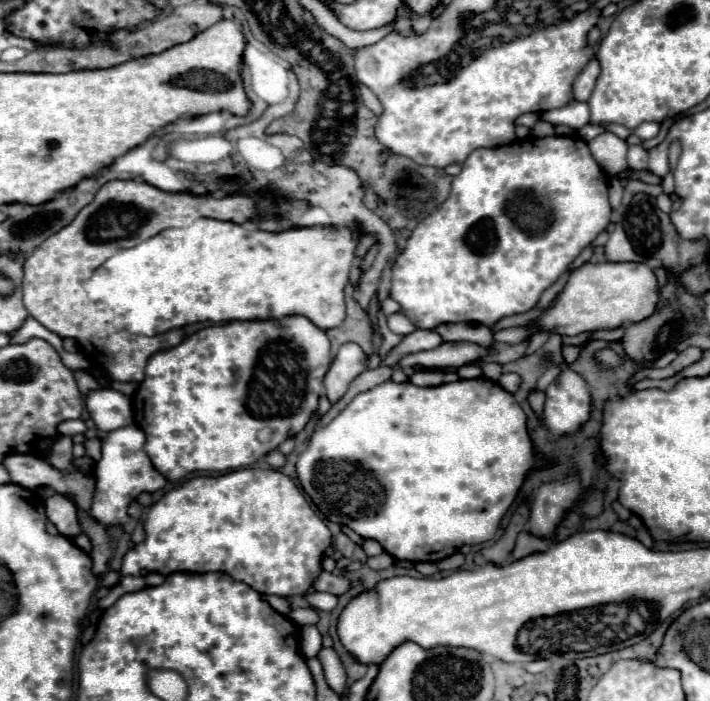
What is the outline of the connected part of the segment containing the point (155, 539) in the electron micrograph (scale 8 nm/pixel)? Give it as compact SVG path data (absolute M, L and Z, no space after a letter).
M236 469L236 471L230 471L226 475L218 475L218 477L194 477L194 479L188 479L186 483L178 485L176 489L166 493L156 505L150 507L144 529L146 529L146 539L142 543L138 543L134 549L128 549L128 553L124 555L124 563L122 563L122 571L120 571L122 575L136 577L138 571L142 571L142 569L156 571L156 573L162 573L162 575L170 575L170 573L218 573L218 575L226 575L226 577L230 577L234 581L246 583L258 593L270 593L270 595L282 595L282 597L306 593L310 589L312 581L322 571L320 559L322 559L322 553L330 545L330 539L332 539L330 529L312 511L312 507L308 505L308 501L300 493L300 489L284 473L274 471L274 469Z

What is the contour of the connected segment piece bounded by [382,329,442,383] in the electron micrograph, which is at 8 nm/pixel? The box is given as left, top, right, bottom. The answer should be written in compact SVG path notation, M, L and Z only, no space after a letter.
M416 329L414 333L406 335L406 337L382 359L382 365L392 367L393 381L397 383L407 381L408 377L400 367L400 359L406 357L406 355L410 355L410 353L432 351L432 349L436 349L440 343L442 343L442 337L440 337L438 333L434 333L434 331L424 331L424 329Z

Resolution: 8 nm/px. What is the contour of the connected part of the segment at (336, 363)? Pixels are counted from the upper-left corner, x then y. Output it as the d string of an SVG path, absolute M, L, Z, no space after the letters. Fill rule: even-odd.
M344 343L334 357L326 377L324 377L324 387L326 387L326 397L330 403L336 403L348 389L348 385L364 371L368 361L368 355L362 351L360 345L356 343Z

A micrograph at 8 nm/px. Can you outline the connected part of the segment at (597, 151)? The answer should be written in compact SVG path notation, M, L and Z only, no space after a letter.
M610 131L600 133L592 141L588 141L588 147L590 147L590 153L594 155L596 163L602 167L602 171L606 171L608 177L618 177L618 175L630 171L630 165L626 161L628 143L620 137L616 137L614 133L610 133Z

